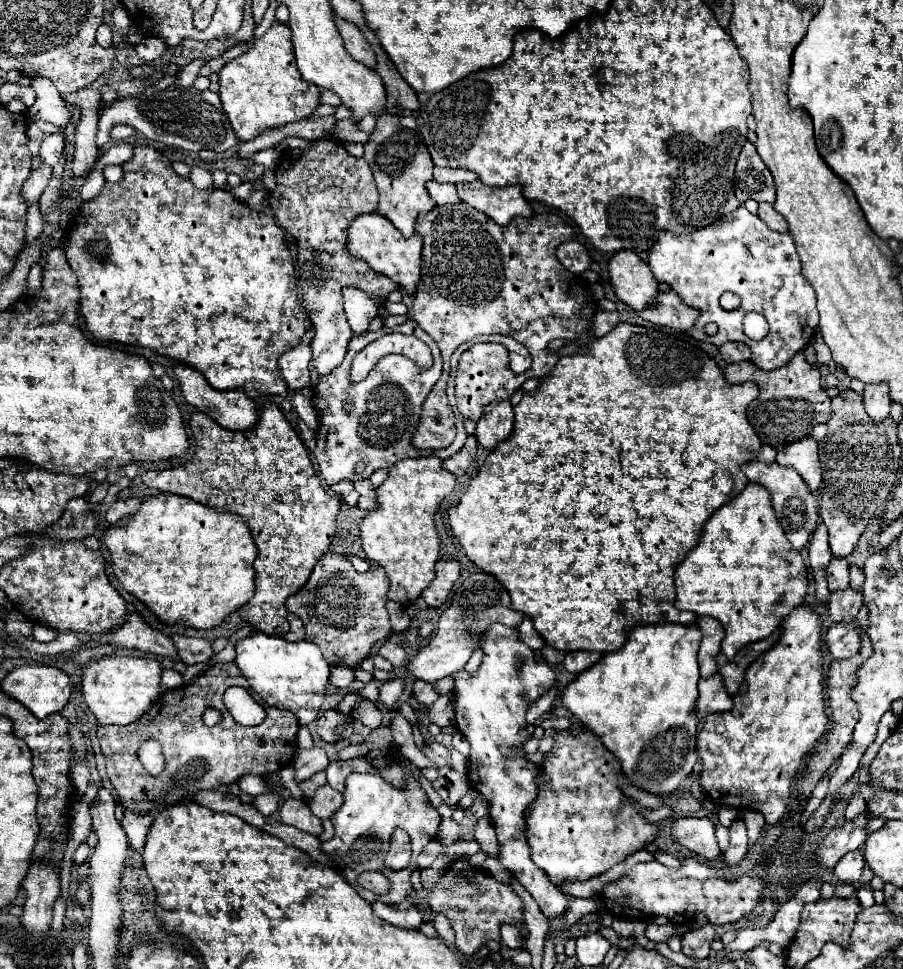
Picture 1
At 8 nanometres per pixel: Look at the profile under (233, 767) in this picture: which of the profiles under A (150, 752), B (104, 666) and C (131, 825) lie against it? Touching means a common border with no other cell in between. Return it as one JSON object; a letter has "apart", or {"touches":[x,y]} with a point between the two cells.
{"A":{"touches":[143,765]},"B":{"touches":[135,720]},"C":{"touches":[141,812]}}

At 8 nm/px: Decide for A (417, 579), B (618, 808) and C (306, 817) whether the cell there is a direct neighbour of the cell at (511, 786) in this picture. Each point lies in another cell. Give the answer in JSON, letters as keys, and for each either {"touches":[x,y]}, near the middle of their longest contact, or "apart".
{"A":"apart","B":{"touches":[525,832]},"C":"apart"}

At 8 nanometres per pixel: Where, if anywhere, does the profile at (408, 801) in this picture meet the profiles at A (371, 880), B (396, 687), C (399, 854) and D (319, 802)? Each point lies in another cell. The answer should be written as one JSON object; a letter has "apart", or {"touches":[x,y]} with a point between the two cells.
{"A":{"touches":[369,888]},"B":"apart","C":{"touches":[411,849]},"D":{"touches":[339,808]}}

